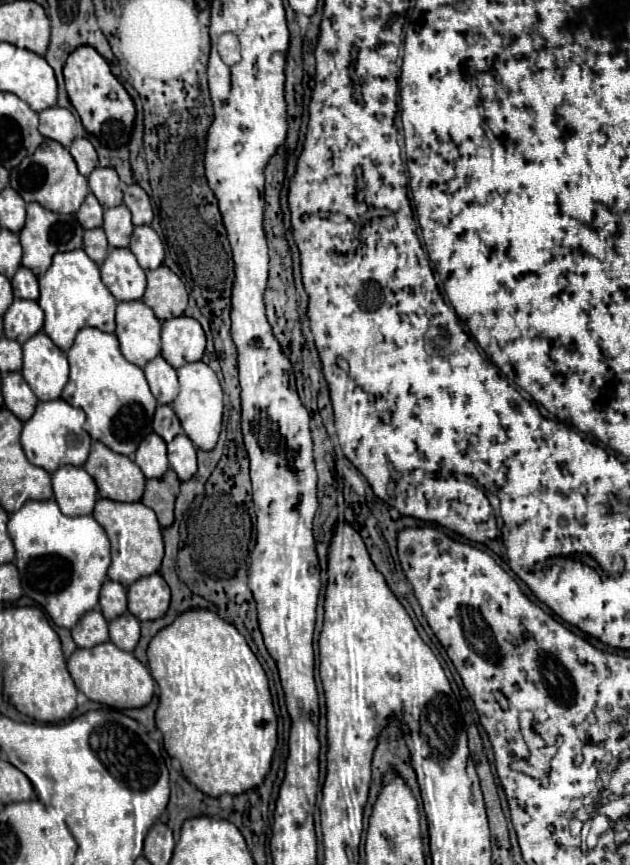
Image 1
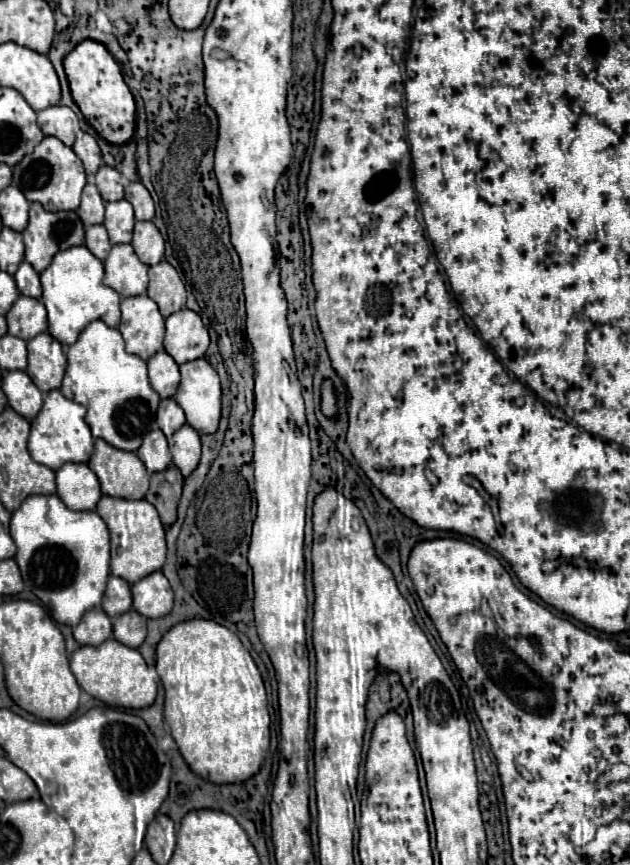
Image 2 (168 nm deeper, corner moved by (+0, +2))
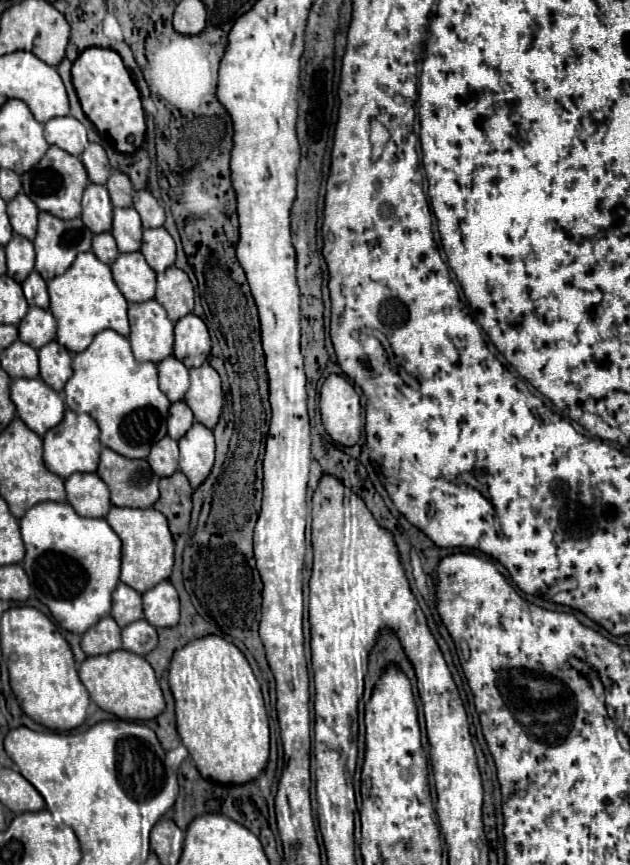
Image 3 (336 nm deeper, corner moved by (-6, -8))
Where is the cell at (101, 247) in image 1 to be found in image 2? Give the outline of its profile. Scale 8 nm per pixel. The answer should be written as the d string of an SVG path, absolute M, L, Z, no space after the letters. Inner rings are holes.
M87 226L85 228L85 246L99 258L105 260L113 244L109 242L105 226Z

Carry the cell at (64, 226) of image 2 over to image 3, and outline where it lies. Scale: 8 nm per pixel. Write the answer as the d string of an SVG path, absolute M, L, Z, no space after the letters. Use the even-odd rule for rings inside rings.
M41 212L39 214L39 230L37 230L37 238L33 240L35 244L35 252L37 252L37 260L35 260L35 270L45 278L51 280L59 274L63 274L75 260L75 256L79 252L89 252L91 250L91 238L93 234L89 232L89 228L85 228L85 224L81 222L81 218L73 218L73 220L61 220L53 214Z

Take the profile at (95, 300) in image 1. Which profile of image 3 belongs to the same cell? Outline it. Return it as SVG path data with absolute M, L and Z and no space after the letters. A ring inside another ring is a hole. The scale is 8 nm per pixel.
M83 252L75 258L71 268L61 276L47 282L51 296L51 314L57 320L57 342L69 352L83 352L95 334L101 330L115 330L121 336L129 336L127 300L113 282L111 268L101 262L93 252Z

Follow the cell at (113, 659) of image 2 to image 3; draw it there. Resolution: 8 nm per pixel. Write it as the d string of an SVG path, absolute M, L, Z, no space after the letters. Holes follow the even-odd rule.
M115 650L103 656L89 656L79 668L79 678L97 706L121 720L151 720L165 710L163 692L151 664L133 652Z

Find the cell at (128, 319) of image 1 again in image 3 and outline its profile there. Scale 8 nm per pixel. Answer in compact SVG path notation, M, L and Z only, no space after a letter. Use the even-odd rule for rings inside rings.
M157 300L129 304L129 322L137 362L161 362L173 354L173 322Z

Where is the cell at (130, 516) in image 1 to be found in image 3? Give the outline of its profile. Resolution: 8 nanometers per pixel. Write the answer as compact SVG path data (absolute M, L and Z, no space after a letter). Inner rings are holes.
M113 506L107 514L109 526L123 542L123 564L121 564L121 582L129 584L137 592L147 592L155 584L167 580L173 568L173 536L167 528L167 520L155 508L119 508Z

